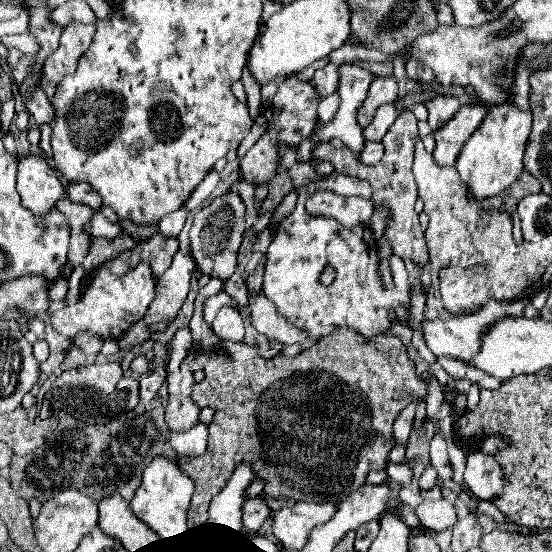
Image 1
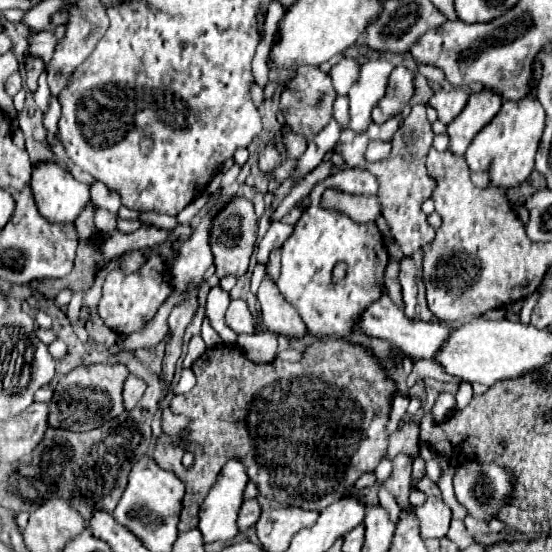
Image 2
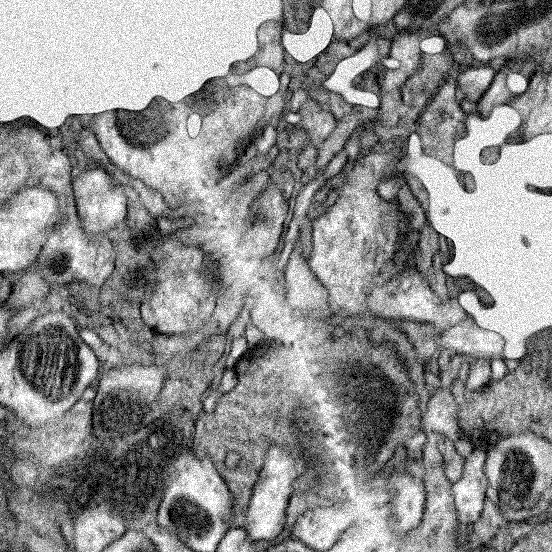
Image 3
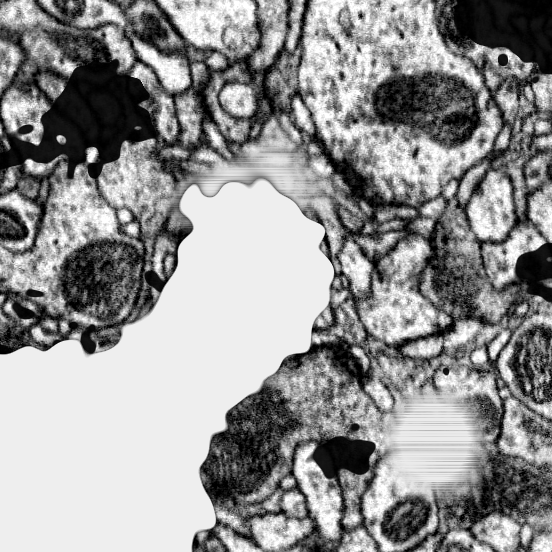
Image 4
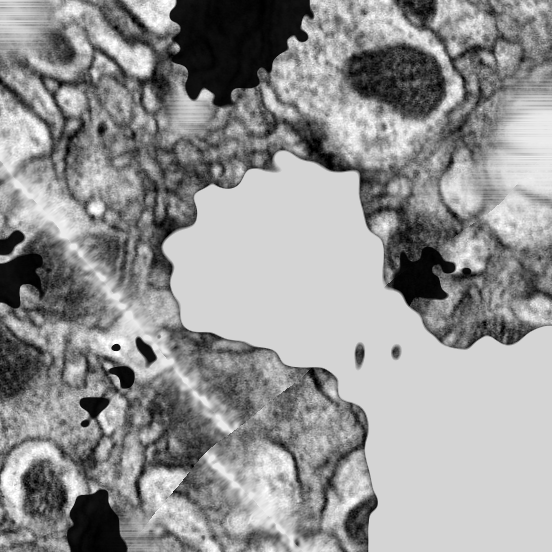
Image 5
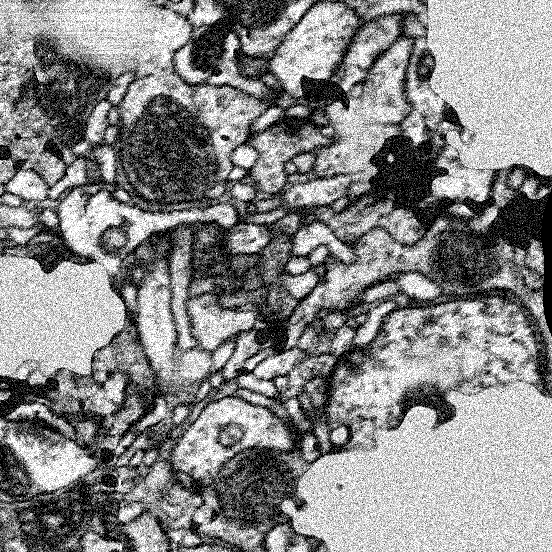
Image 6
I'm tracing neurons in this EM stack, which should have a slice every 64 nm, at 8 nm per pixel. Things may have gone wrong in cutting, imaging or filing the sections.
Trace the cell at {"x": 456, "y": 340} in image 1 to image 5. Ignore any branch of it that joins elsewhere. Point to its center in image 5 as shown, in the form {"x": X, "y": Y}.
{"x": 171, "y": 307}

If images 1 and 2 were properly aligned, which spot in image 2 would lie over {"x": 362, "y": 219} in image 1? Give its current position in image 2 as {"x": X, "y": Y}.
{"x": 374, "y": 215}

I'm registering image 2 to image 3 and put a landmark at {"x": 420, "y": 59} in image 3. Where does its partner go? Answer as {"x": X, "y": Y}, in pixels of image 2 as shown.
{"x": 391, "y": 82}

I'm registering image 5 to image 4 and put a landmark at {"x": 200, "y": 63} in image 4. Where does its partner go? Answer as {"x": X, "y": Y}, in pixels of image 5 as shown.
{"x": 163, "y": 51}

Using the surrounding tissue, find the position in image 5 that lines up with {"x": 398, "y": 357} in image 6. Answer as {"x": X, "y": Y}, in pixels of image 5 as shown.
{"x": 322, "y": 90}

